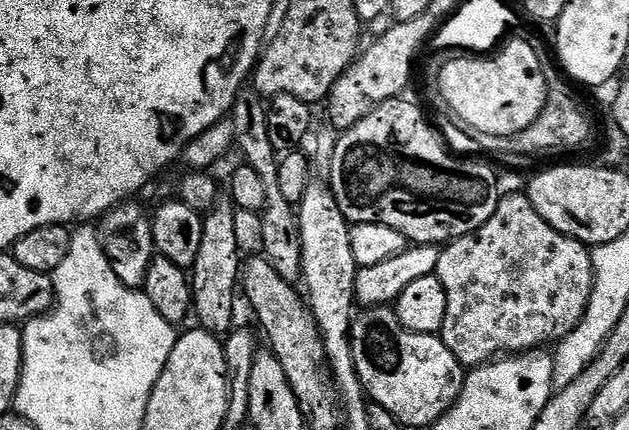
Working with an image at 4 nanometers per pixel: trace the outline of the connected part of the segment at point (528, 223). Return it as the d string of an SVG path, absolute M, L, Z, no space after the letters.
M504 194L499 200L493 217L489 217L489 221L485 221L485 225L481 229L477 229L460 239L452 239L440 250L439 264L435 274L438 275L441 285L445 285L445 301L447 302L445 321L441 332L443 343L453 353L453 357L457 357L457 361L467 369L486 365L496 357L503 357L508 353L531 353L536 349L546 348L543 347L546 343L558 344L560 339L564 339L583 320L584 313L591 306L591 294L595 285L595 266L591 260L591 253L592 248L588 244L570 239L568 235L562 235L560 231L550 227L545 221L545 217L541 217L541 213L533 206L526 194Z

